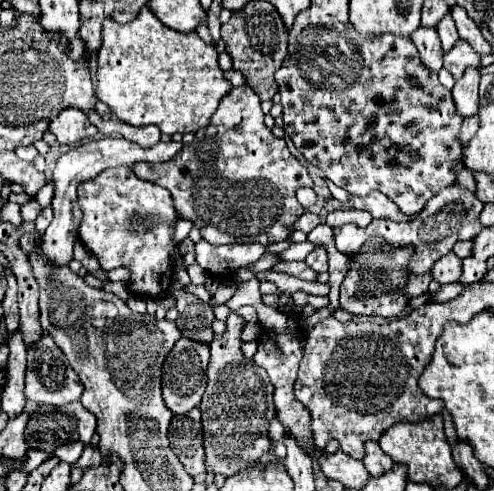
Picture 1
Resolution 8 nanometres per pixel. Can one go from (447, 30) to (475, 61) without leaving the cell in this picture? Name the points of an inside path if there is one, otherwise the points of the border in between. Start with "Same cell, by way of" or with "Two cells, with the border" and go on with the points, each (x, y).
Two cells, with the border (444, 52), (449, 52), (456, 45), (456, 42), (460, 38)

